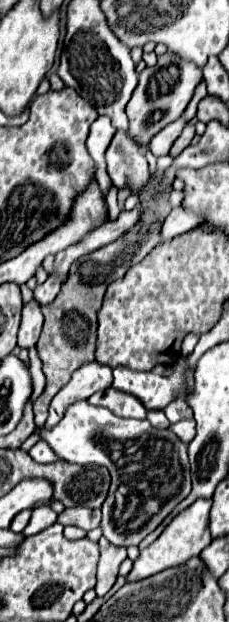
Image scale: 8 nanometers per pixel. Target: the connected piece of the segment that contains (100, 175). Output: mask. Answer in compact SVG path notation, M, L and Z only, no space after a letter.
M99 116L93 124L91 124L91 132L87 138L87 150L91 154L91 158L97 164L97 180L99 186L103 190L103 199L107 196L107 186L112 184L107 174L107 166L105 166L105 148L109 148L109 140L113 138L115 128L111 124L111 120L107 116Z

